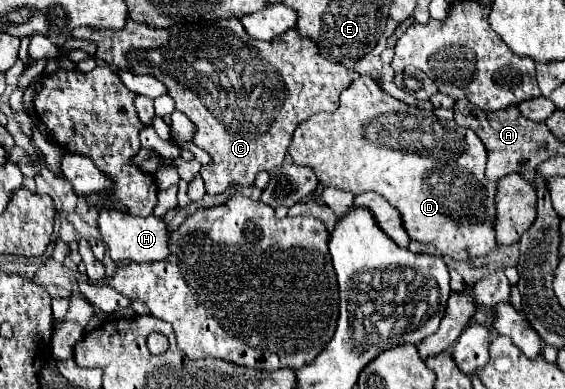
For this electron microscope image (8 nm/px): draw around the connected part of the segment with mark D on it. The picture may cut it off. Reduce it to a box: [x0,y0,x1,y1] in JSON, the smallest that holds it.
[288,76,498,262]

